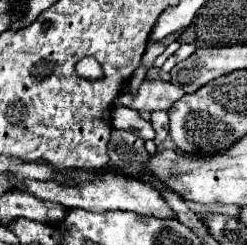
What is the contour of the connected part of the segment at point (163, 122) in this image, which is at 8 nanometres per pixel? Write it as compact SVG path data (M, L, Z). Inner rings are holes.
M155 111L155 113L151 113L151 125L153 125L153 129L155 129L155 145L159 145L167 135L169 135L169 117L167 117L167 113L165 111Z

